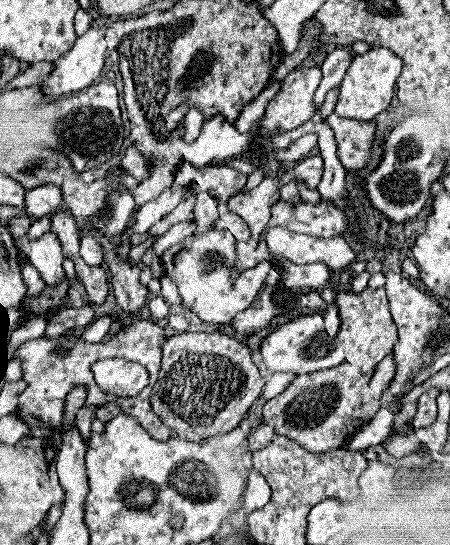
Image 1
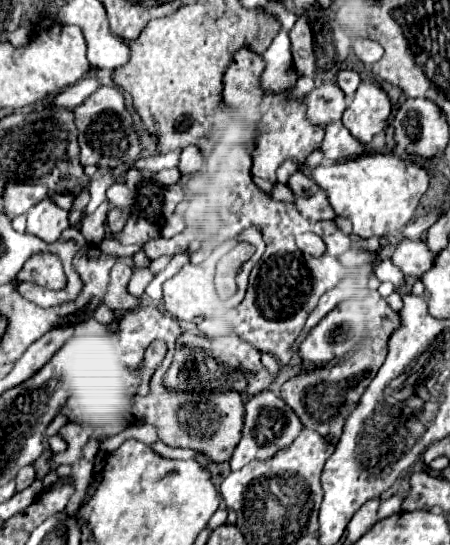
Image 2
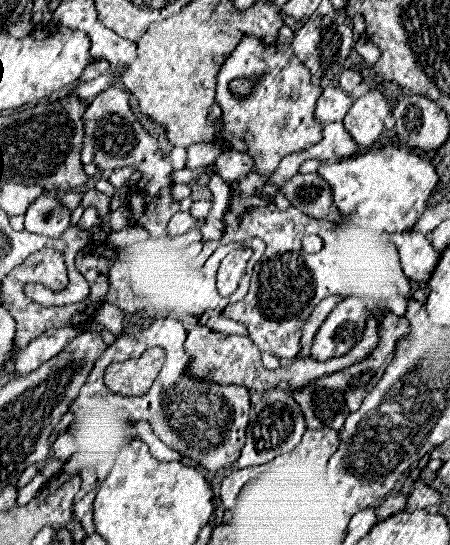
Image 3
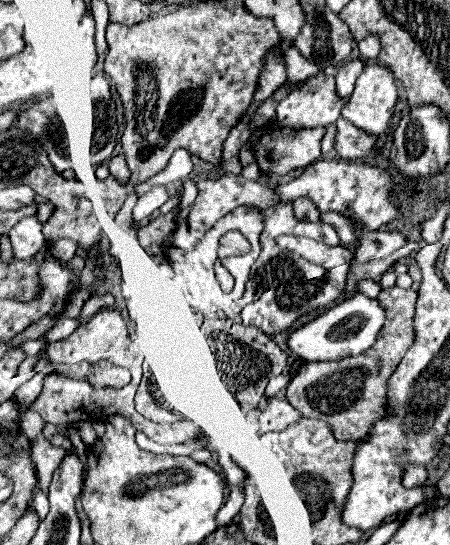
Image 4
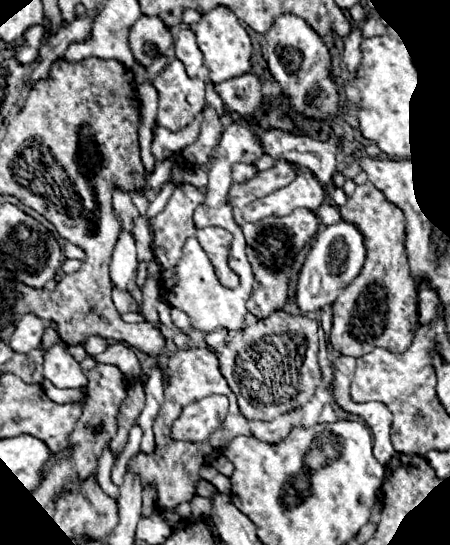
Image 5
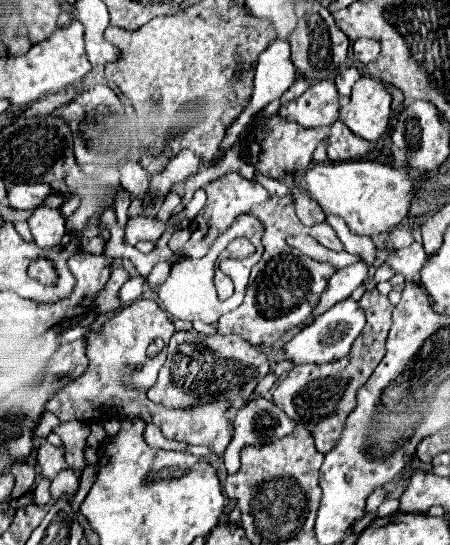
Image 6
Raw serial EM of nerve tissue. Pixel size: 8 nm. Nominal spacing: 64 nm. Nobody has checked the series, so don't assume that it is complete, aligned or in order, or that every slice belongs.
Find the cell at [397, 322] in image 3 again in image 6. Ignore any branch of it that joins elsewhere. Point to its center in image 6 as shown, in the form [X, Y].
[319, 397]

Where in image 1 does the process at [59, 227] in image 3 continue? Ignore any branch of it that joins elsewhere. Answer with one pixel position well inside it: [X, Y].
[46, 254]

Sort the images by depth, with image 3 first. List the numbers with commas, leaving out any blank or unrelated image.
3, 2, 6, 4, 5, 1

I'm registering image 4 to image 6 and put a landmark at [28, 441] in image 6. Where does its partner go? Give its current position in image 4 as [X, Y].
[28, 444]

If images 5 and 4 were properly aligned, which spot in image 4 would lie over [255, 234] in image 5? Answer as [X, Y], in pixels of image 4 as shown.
[270, 262]

